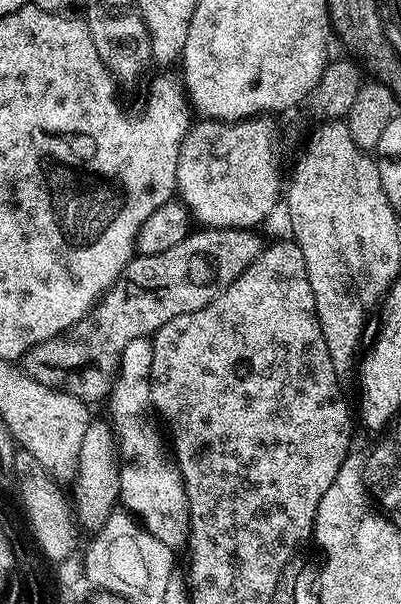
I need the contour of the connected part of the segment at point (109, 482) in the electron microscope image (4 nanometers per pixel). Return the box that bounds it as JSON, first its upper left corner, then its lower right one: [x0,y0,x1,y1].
[72,420,120,532]

